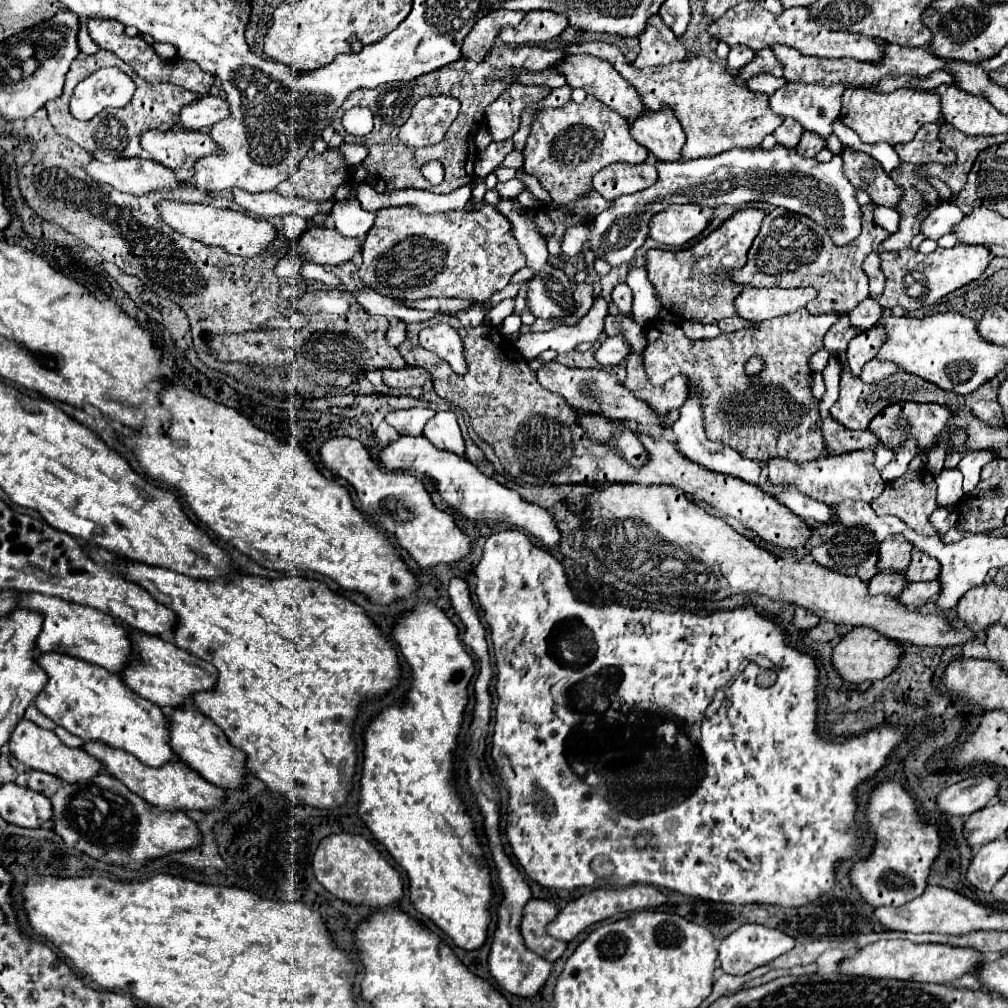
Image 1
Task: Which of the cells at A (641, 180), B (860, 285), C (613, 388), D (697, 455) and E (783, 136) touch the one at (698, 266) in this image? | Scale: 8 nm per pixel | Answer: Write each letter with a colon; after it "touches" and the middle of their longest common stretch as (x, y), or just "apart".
A: apart
B: touches (746, 257)
C: apart
D: apart
E: apart

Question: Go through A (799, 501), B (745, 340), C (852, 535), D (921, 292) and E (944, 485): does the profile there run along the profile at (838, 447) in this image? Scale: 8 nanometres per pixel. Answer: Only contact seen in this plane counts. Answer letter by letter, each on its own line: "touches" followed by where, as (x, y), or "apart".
A: apart
B: touches (822, 437)
C: apart
D: apart
E: apart

